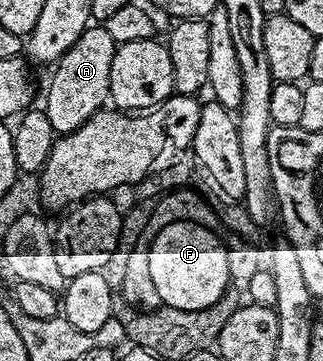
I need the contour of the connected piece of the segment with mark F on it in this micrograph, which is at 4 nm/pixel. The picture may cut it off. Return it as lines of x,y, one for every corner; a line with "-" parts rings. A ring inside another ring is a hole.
173,224
165,226
156,236
149,250
150,275
162,303
181,311
201,311
222,298
228,284
232,283
231,260
214,231
197,224

